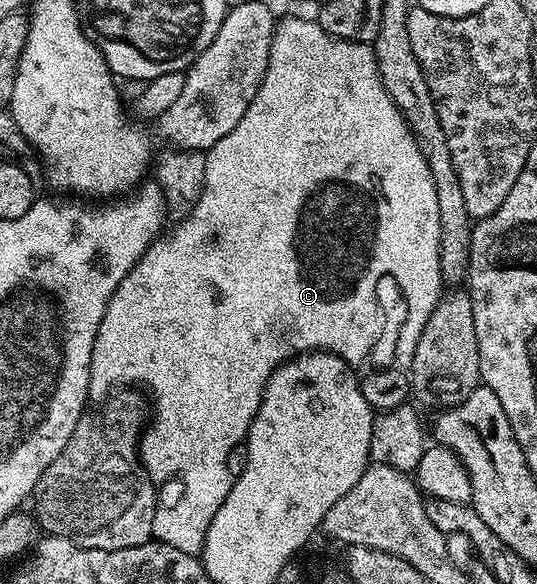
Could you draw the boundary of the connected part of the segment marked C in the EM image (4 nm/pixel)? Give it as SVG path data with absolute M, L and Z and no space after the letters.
M287 16L283 20L282 17L275 26L265 78L249 110L245 110L241 122L237 122L237 126L233 126L233 130L229 130L221 142L206 149L205 155L205 186L191 215L180 223L182 225L168 240L159 238L147 247L121 286L117 286L113 298L109 298L109 306L101 318L101 324L97 326L97 336L93 342L87 391L88 397L98 402L106 401L113 390L124 386L138 386L149 393L153 415L139 441L139 459L143 461L143 469L155 484L155 517L151 535L190 556L202 553L203 533L209 530L213 516L229 494L233 483L226 466L229 452L246 441L249 426L261 406L263 388L273 370L277 370L287 360L312 350L336 352L348 364L359 366L374 350L383 327L390 322L394 312L403 316L402 363L410 366L417 350L417 340L421 338L421 330L425 330L425 322L429 322L429 314L433 314L445 288L439 257L437 186L433 186L433 174L413 138L411 128L381 82L372 45L331 36L321 30L314 19L302 20L299 16Z

